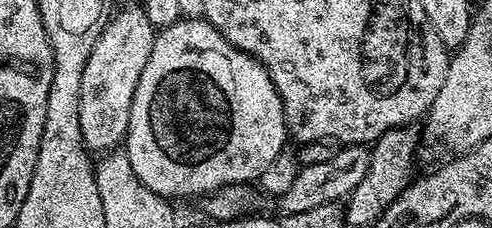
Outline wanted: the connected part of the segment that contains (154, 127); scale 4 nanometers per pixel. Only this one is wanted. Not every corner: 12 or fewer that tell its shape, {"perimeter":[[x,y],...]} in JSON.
{"perimeter":[[156,32],[125,152],[149,191],[258,182],[289,134],[256,57]]}

